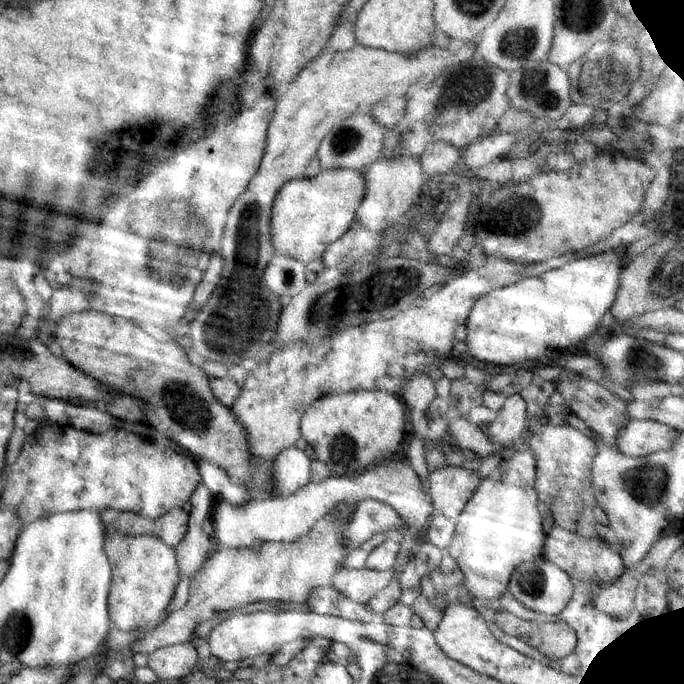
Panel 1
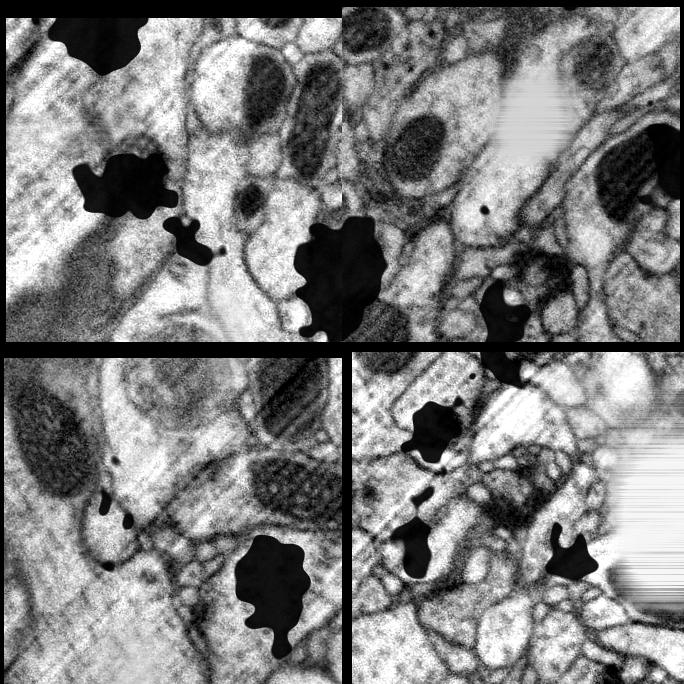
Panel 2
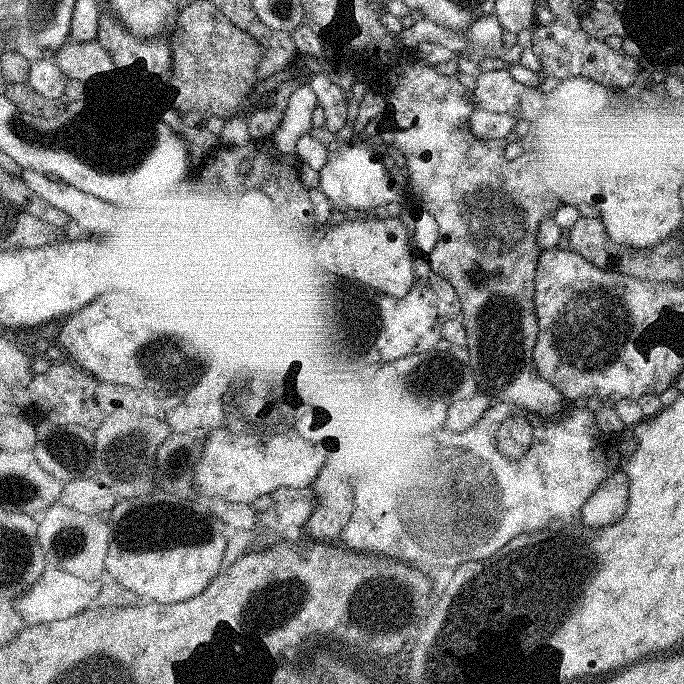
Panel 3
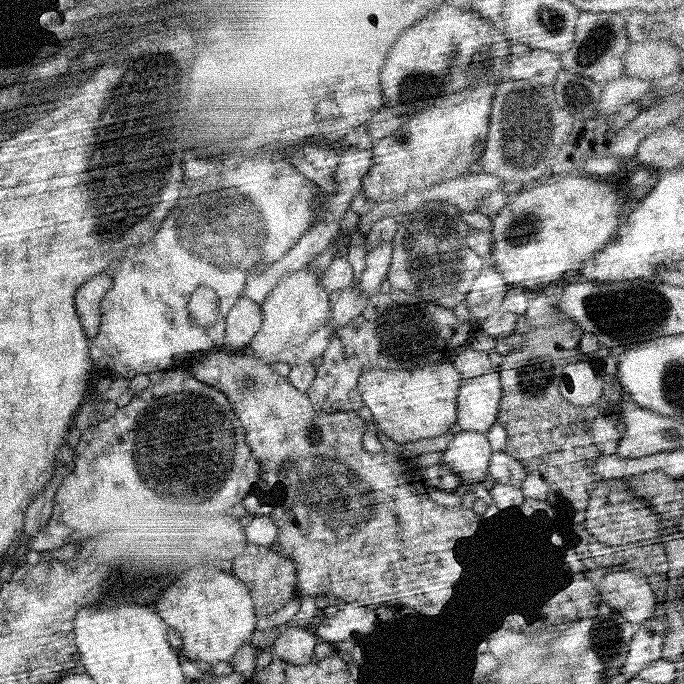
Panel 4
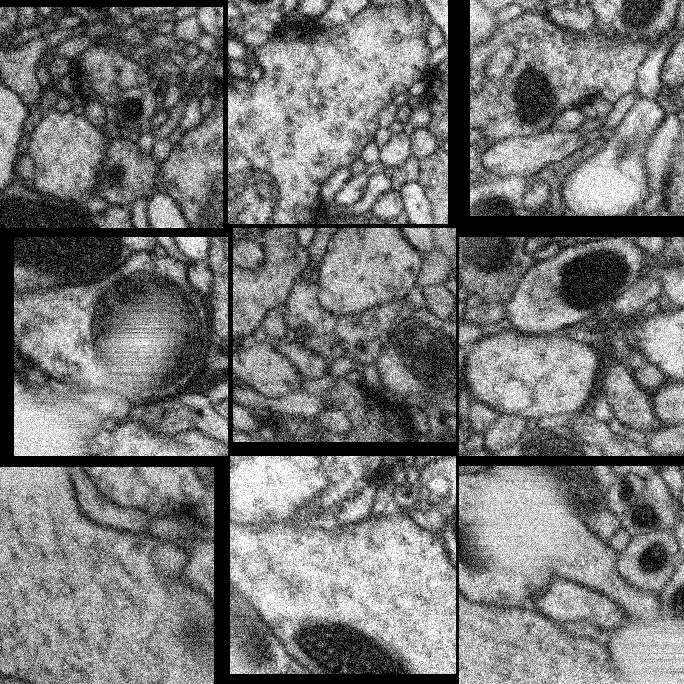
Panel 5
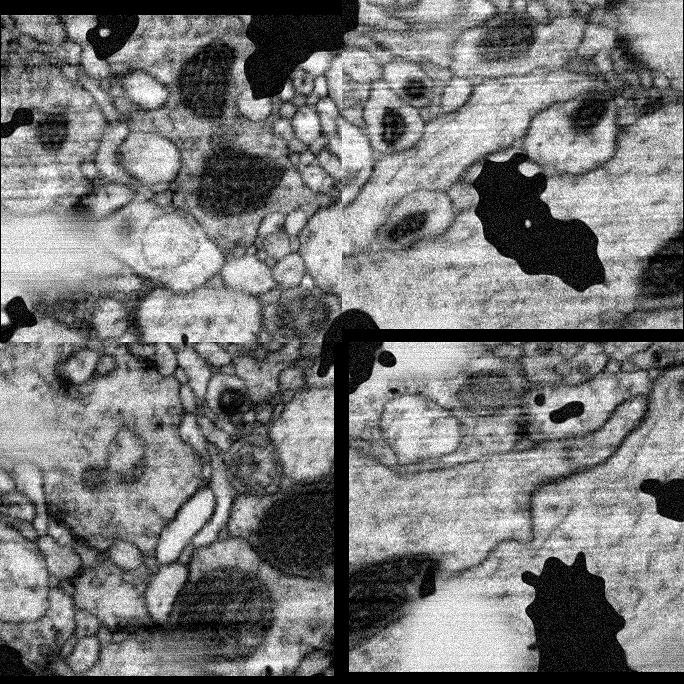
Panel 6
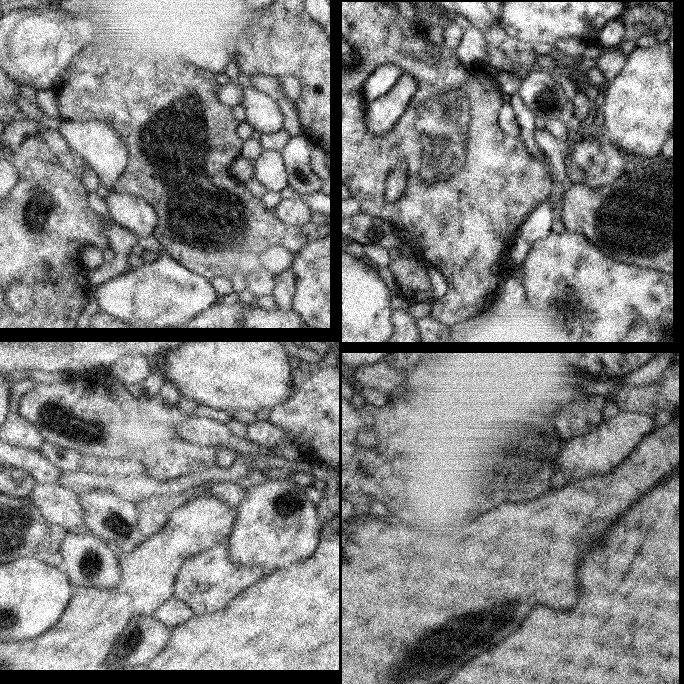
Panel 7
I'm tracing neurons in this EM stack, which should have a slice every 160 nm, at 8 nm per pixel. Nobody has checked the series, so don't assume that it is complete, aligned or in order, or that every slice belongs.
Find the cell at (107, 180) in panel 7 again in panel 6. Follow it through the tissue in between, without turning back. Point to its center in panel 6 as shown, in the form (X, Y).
(148, 94)

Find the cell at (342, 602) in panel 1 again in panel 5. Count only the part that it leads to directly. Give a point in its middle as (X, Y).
(126, 174)

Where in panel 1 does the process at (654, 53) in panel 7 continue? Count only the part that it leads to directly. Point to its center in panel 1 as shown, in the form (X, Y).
(142, 571)

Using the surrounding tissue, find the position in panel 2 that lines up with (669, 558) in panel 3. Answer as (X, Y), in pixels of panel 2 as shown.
(39, 559)

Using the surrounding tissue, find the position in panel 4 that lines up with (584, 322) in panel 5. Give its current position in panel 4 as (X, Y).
(598, 269)

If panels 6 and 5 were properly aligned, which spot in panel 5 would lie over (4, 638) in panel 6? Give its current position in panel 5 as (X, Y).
(358, 337)

